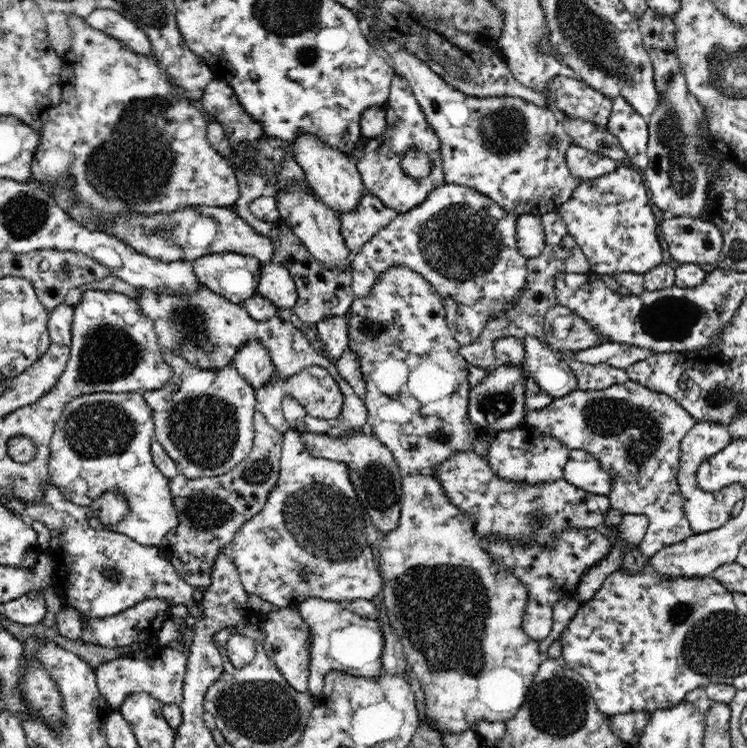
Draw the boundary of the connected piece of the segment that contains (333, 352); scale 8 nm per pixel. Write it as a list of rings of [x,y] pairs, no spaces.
[[[329,316],[315,324],[319,332],[324,350],[334,359],[347,351],[349,336],[344,317]]]

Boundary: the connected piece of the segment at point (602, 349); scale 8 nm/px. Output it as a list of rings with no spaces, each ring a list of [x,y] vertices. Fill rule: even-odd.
[[[605,341],[586,350],[576,351],[574,359],[592,365],[606,363],[614,368],[626,370],[631,364],[646,360],[646,357],[654,354],[654,351],[647,348]]]

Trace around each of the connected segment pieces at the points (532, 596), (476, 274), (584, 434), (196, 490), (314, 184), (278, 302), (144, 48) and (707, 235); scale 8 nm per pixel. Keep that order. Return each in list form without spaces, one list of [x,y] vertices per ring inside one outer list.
[[[566,528],[558,532],[550,546],[539,544],[511,544],[501,538],[482,538],[480,544],[494,559],[496,565],[508,569],[522,581],[528,594],[528,603],[523,616],[523,630],[533,640],[545,640],[553,628],[553,608],[558,600],[575,594],[581,583],[582,575],[596,567],[603,556],[607,555],[611,542],[606,536],[592,528]]]
[[[456,184],[436,188],[418,206],[398,213],[392,222],[362,246],[360,252],[354,254],[352,292],[355,297],[366,296],[387,268],[404,265],[420,273],[438,291],[446,309],[446,323],[459,344],[472,344],[478,340],[492,316],[496,318],[500,312],[510,308],[526,284],[527,259],[517,248],[516,221],[516,214],[506,212],[494,200],[472,188]]]
[[[628,379],[622,384],[613,384],[608,388],[603,390],[588,390],[582,391],[581,389],[576,389],[562,397],[554,397],[552,402],[546,407],[540,410],[526,409],[525,410],[525,422],[529,426],[535,428],[541,435],[552,436],[558,439],[560,443],[564,444],[568,449],[580,449],[586,450],[590,454],[594,455],[598,462],[606,469],[606,472],[612,477],[612,488],[607,494],[610,499],[610,504],[612,508],[618,509],[622,514],[644,514],[649,518],[649,525],[647,526],[646,534],[644,538],[640,541],[639,549],[648,557],[656,554],[658,550],[662,550],[664,547],[669,547],[671,544],[678,544],[683,540],[686,540],[689,536],[693,535],[690,523],[684,512],[683,498],[681,497],[681,492],[679,489],[679,484],[677,483],[678,476],[678,466],[681,459],[681,442],[684,436],[688,434],[688,431],[693,427],[693,424],[697,420],[690,415],[677,401],[671,396],[664,395],[660,392],[654,392],[649,388],[643,387],[638,382]]]
[[[256,410],[251,454],[220,476],[191,479],[178,474],[169,479],[170,494],[178,513],[178,524],[159,544],[162,556],[174,565],[178,574],[195,587],[210,584],[210,570],[220,550],[234,538],[242,525],[258,514],[268,493],[277,483],[284,433],[274,428]]]
[[[314,134],[298,135],[292,143],[292,149],[294,149],[294,159],[306,175],[306,184],[310,185],[310,189],[318,199],[338,214],[355,211],[360,197],[367,190],[357,166],[349,156],[336,148],[326,146]]]
[[[264,263],[259,270],[257,292],[274,303],[285,315],[296,304],[298,293],[293,276],[283,266]]]
[[[108,7],[95,8],[87,18],[92,28],[106,32],[126,47],[140,55],[152,55],[152,45],[148,35],[132,20]]]
[[[700,217],[663,219],[659,228],[668,243],[670,256],[678,265],[714,264],[722,253],[722,233]]]

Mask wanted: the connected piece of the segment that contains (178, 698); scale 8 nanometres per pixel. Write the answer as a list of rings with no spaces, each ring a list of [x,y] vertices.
[[[148,646],[134,656],[123,656],[95,669],[98,690],[112,709],[119,710],[125,698],[132,693],[148,693],[163,705],[179,705],[183,699],[183,680],[188,658],[179,649]]]

